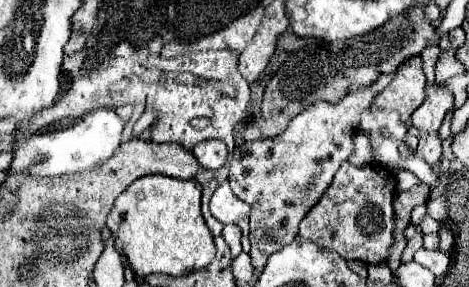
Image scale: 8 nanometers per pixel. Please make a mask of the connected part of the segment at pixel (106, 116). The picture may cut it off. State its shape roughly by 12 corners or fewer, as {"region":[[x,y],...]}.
{"region":[[99,108],[73,126],[33,134],[33,148],[53,148],[41,172],[73,174],[105,162],[125,120]]}

